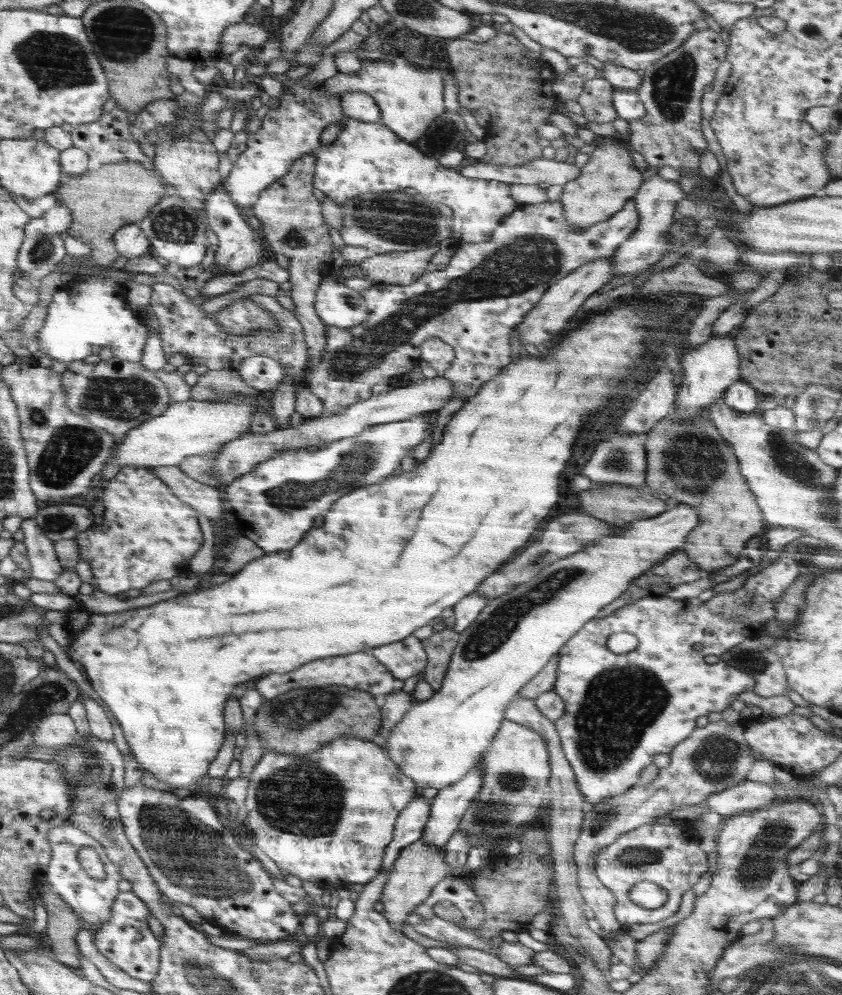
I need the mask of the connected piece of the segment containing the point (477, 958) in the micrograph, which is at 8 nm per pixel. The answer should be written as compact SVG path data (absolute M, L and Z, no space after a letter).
M468 947L460 948L446 948L446 950L451 950L458 955L458 962L468 964L468 966L474 966L478 968L479 972L485 972L489 974L492 978L504 977L512 978L517 977L518 979L530 979L531 976L526 976L516 972L512 965L505 963L502 959L486 953L480 950L474 950Z

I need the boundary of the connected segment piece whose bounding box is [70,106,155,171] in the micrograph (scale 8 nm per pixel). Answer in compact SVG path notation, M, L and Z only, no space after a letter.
M120 106L114 107L110 112L105 112L95 122L74 126L71 130L71 140L76 148L84 150L88 154L88 171L96 170L103 164L117 163L120 161L136 161L142 163L148 169L154 169L153 158L142 152L139 142L132 136L128 129L129 120L133 120L132 114L122 110Z

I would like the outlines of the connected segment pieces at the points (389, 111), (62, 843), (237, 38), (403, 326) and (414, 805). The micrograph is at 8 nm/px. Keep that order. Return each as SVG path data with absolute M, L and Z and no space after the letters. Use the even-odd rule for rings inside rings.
M395 57L386 62L383 58L361 61L360 71L356 73L337 73L328 78L324 87L330 93L364 92L374 98L380 107L379 125L387 127L402 140L415 144L438 116L444 114L443 75L436 66L420 70L403 57Z
M68 821L48 830L47 836L48 842L50 842L50 849L52 849L52 856L45 875L46 881L50 883L53 892L58 894L78 916L84 918L91 926L96 926L94 928L100 927L112 915L112 903L115 902L116 895L120 894L118 883L122 880L122 877L120 877L114 863L107 858L106 852L104 852L103 847L98 842L95 842L82 829L75 828ZM84 848L96 850L98 859L106 868L101 882L91 878L88 872L80 865L78 852Z
M240 22L228 26L224 32L222 32L222 40L220 40L220 50L218 50L218 58L230 56L234 54L246 45L249 49L254 46L263 45L265 42L271 39L273 33L268 32L257 22L244 23Z
M560 198L557 201L544 201L538 204L528 204L518 206L512 214L508 214L506 218L498 224L498 228L493 230L490 240L486 242L478 242L476 244L468 244L468 242L460 242L456 244L454 248L454 255L451 261L438 268L437 271L432 271L424 273L420 278L416 279L412 284L398 285L398 284L388 284L380 283L374 284L370 288L360 291L362 297L366 299L366 304L368 307L369 318L368 321L363 322L360 326L350 328L348 330L344 328L329 327L327 328L327 348L325 349L324 357L319 364L310 365L307 386L309 390L316 396L320 401L322 401L322 406L326 412L342 412L347 406L354 404L361 400L366 400L372 396L371 389L377 384L388 384L393 376L398 376L402 374L409 375L412 364L419 360L419 347L425 342L426 339L438 338L446 342L455 353L454 361L451 363L450 368L447 369L443 377L450 380L455 385L454 397L474 397L486 382L492 381L496 374L504 368L511 364L511 345L510 345L510 333L515 329L515 327L522 322L524 316L536 306L536 303L540 301L544 291L552 284L556 284L558 280L562 279L563 276L570 274L573 270L584 266L584 264L590 262L590 260L596 260L596 258L608 258L608 256L613 256L616 252L616 248L628 239L636 227L638 227L638 210L636 210L636 202L633 199L628 200L626 204L618 211L616 214L610 216L608 220L604 222L598 222L598 224L592 224L584 230L576 230L572 226L566 224L566 218L562 214L562 202Z
M415 796L411 804L408 804L403 812L400 812L395 821L391 842L384 851L381 868L379 869L380 873L383 873L386 877L391 874L400 852L423 836L430 816L431 807L424 796Z

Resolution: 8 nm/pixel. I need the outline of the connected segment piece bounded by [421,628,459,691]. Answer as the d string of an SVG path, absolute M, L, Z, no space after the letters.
M446 628L421 641L427 654L427 664L423 670L424 680L435 691L440 690L442 680L449 670L455 646L458 644L459 634L454 629Z

